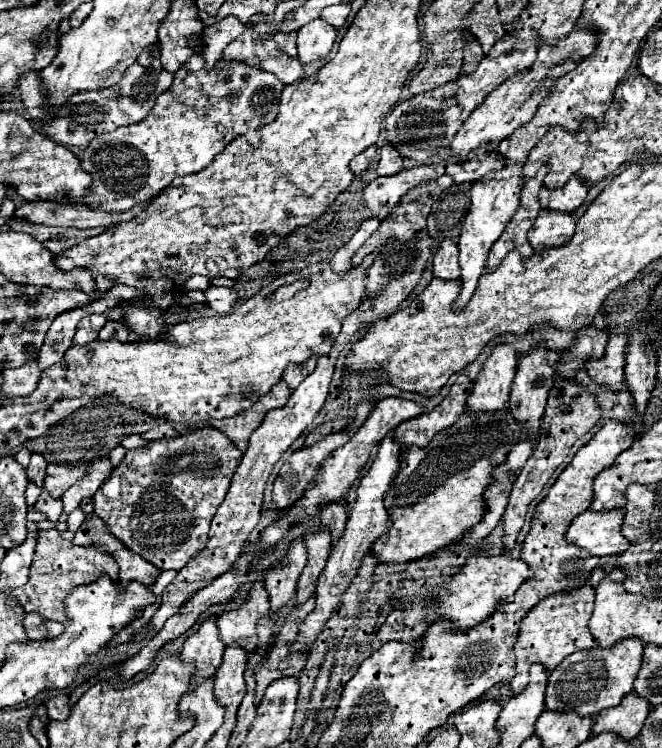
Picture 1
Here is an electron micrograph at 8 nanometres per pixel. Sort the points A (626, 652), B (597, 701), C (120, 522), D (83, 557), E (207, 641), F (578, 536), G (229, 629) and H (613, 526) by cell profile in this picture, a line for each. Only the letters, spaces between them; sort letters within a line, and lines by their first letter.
A B
C
D
E
F H
G

